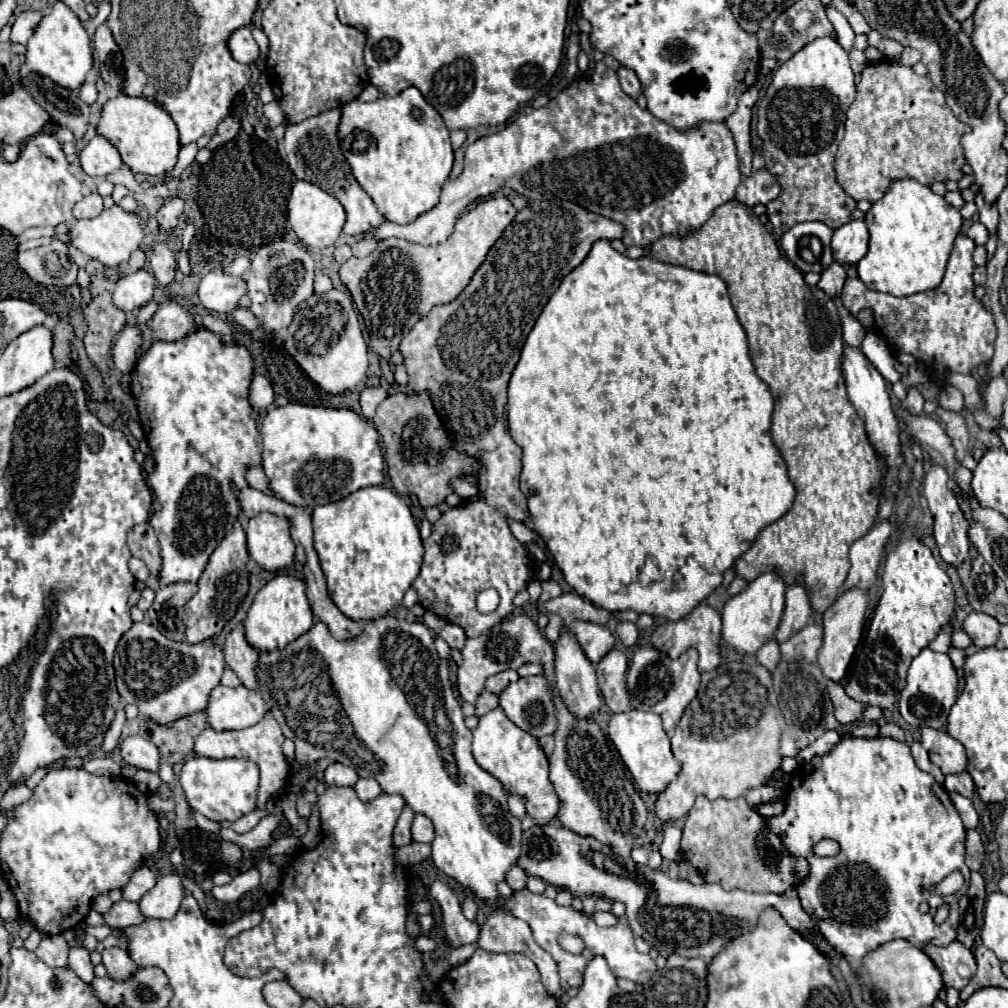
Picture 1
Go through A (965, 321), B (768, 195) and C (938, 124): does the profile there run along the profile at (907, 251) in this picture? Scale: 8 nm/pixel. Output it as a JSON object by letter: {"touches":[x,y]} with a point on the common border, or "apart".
{"A":{"touches":[915,292]},"B":"apart","C":{"touches":[895,180]}}

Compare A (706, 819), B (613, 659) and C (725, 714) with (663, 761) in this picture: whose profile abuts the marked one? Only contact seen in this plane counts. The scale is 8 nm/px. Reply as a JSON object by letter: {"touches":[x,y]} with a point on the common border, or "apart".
{"A":"apart","B":{"touches":[621,712]},"C":{"touches":[678,771]}}

